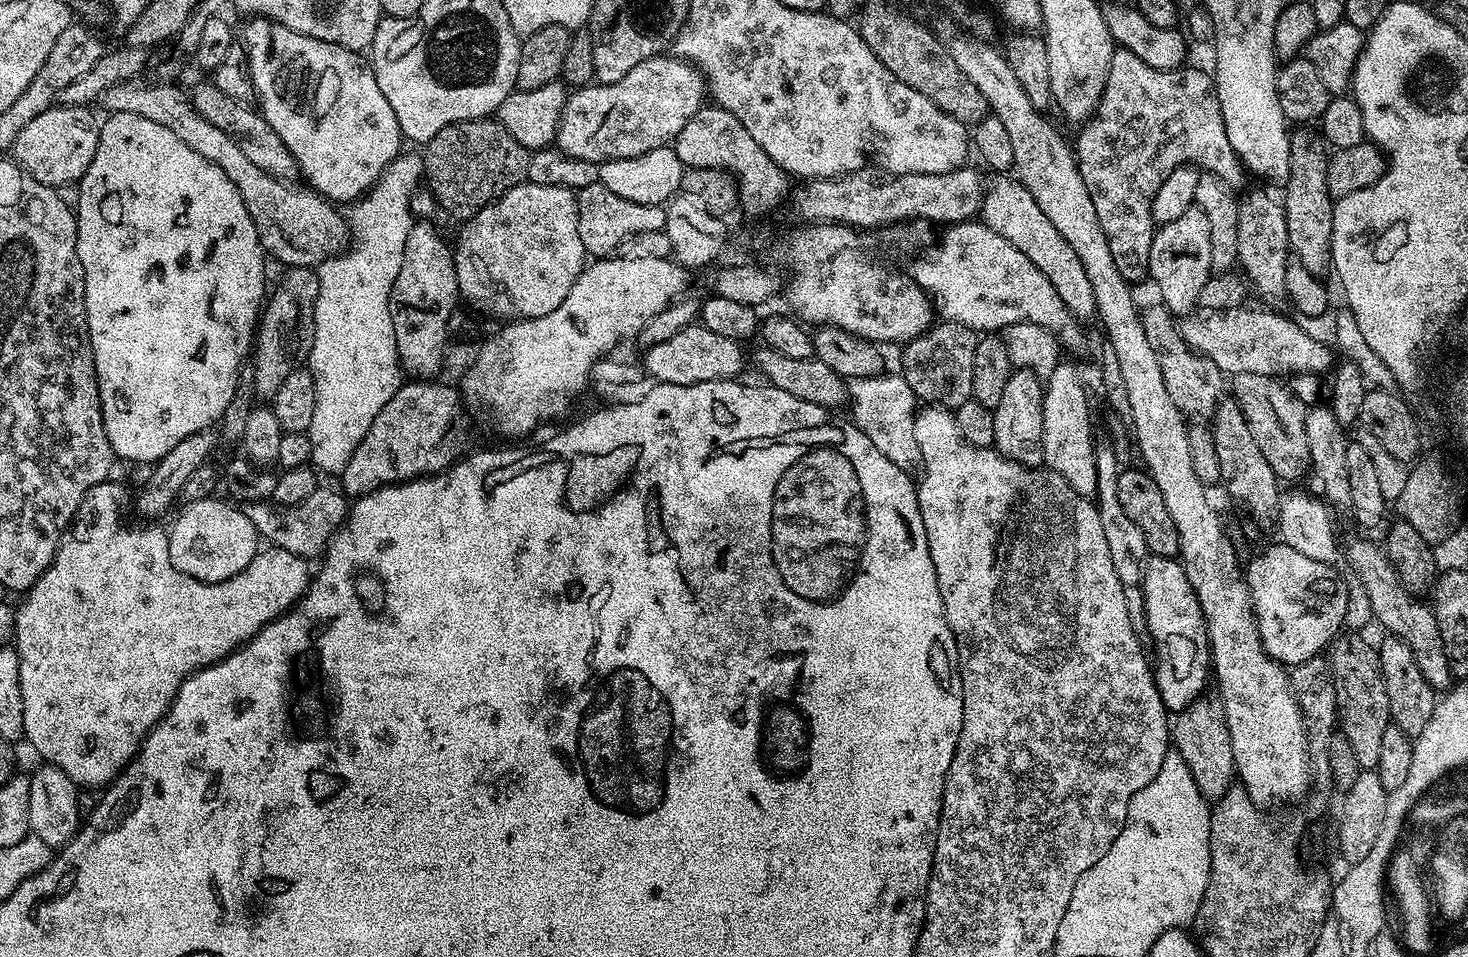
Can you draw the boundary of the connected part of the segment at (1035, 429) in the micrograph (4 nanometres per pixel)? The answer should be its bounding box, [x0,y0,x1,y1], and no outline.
[992,367,1044,468]

